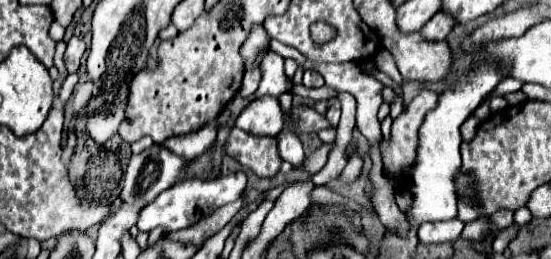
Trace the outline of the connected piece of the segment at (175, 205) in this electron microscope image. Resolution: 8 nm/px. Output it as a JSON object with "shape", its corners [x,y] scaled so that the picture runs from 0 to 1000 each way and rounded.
{"shape":[[[423,664],[423,672],[412,672],[412,680],[394,680],[390,695],[372,695],[372,703],[339,695],[339,703],[318,710],[314,726],[292,741],[274,788],[267,788],[252,819],[249,880],[252,888],[267,888],[267,896],[285,880],[285,873],[292,873],[292,880],[299,880],[307,896],[318,896],[318,888],[328,888],[328,880],[343,880],[354,857],[350,849],[354,826],[358,834],[379,834],[394,803],[426,780],[437,757],[437,741],[445,734],[445,718],[448,718],[445,664]]]}

